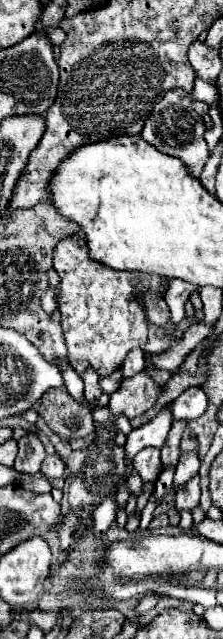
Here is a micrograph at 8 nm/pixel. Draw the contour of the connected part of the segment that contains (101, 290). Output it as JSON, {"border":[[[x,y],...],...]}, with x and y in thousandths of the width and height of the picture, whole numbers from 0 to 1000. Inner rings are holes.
{"border":[[[332,368],[287,371],[251,383],[242,421],[278,437],[260,449],[260,484],[278,490],[278,515],[323,577],[368,584],[386,574],[422,574],[457,590],[502,587],[547,574],[565,552],[664,537],[664,496],[637,477],[646,455],[691,455],[726,465],[762,440],[664,427],[574,427],[457,415],[404,402],[386,374]]]}

